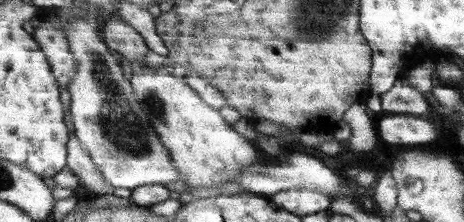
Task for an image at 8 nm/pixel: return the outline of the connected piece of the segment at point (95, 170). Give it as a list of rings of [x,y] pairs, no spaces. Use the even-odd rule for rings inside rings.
[[[75,132],[68,142],[68,149],[68,168],[78,176],[82,194],[92,197],[116,195],[116,188],[106,181],[100,167],[96,167],[96,163],[94,163],[88,150],[82,145],[79,137],[75,135]]]

